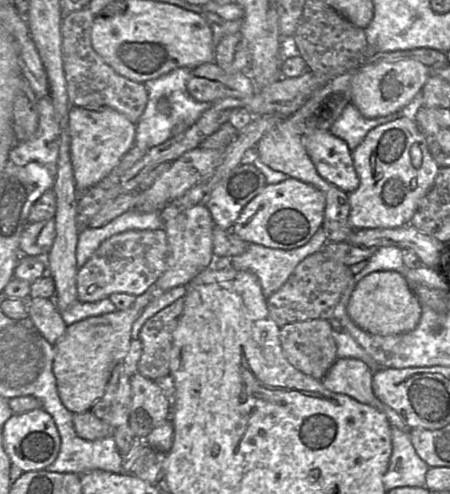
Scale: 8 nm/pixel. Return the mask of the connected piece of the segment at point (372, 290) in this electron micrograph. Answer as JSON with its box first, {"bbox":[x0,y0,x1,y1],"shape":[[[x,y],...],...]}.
{"bbox":[346,271,422,336],"shape":[[[377,271],[363,277],[356,284],[346,311],[357,327],[379,336],[404,334],[414,330],[422,314],[421,305],[410,285],[395,271]]]}

